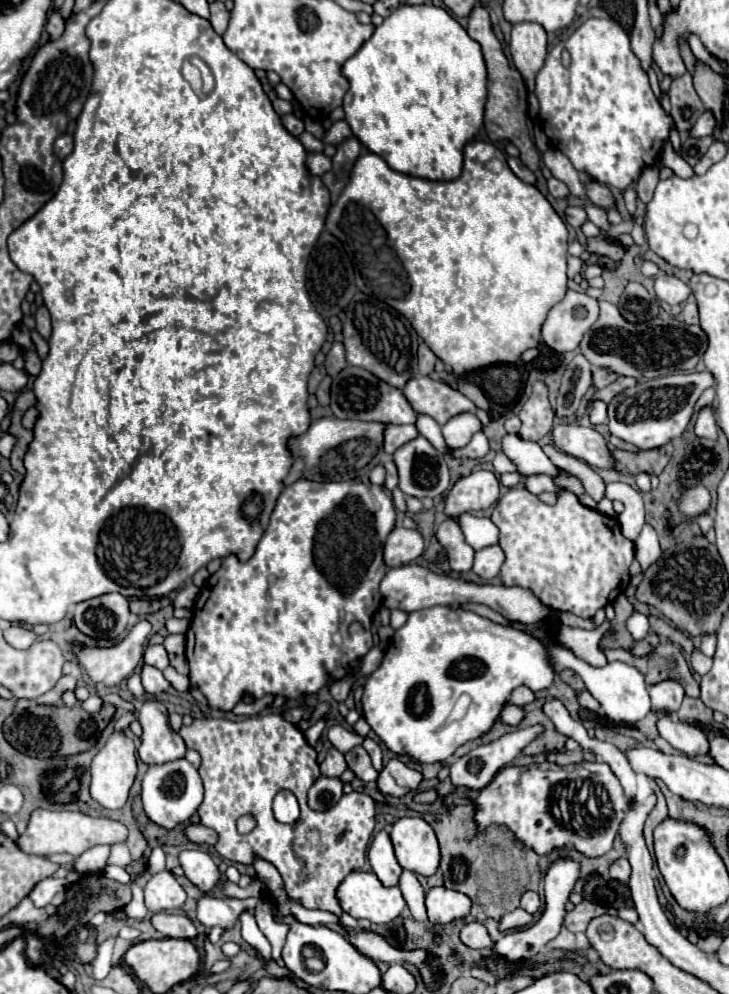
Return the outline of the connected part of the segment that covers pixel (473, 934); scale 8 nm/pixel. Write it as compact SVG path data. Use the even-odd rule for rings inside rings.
M466 923L460 931L460 939L470 949L488 949L488 947L492 947L492 939L490 939L486 927L480 925L480 923Z

